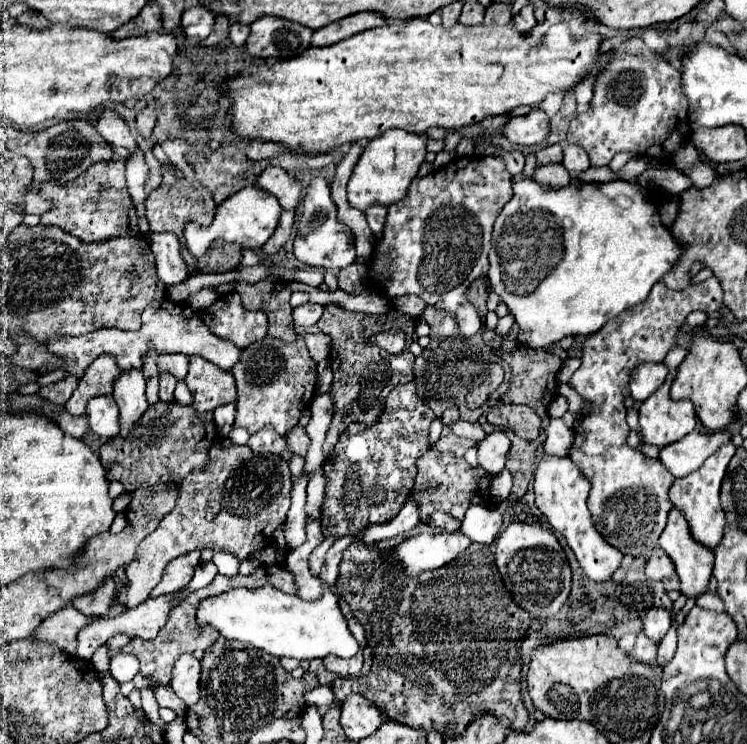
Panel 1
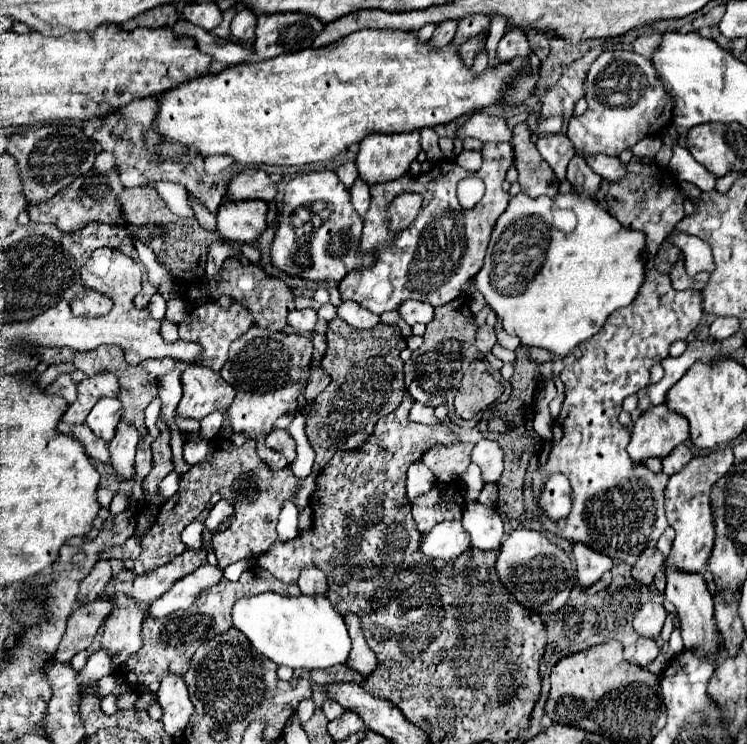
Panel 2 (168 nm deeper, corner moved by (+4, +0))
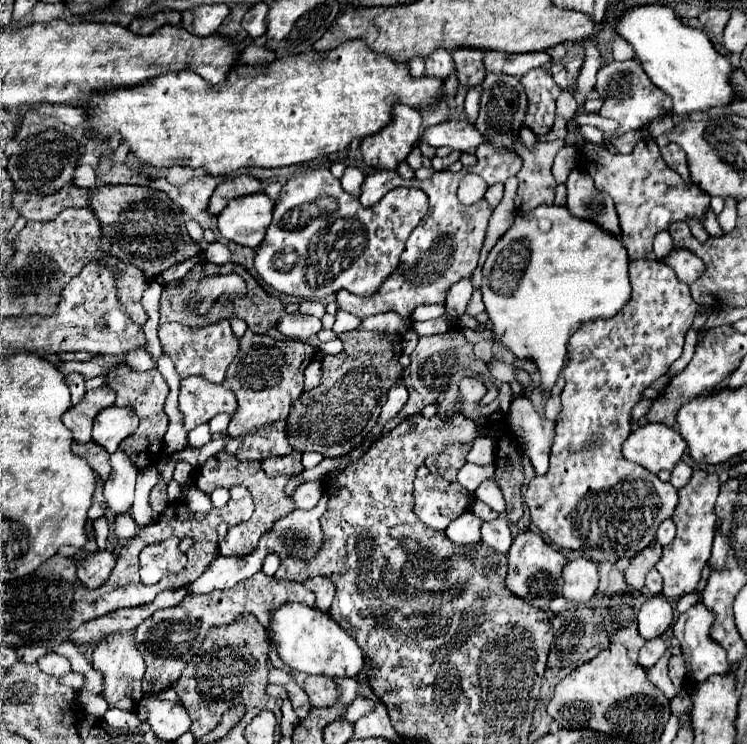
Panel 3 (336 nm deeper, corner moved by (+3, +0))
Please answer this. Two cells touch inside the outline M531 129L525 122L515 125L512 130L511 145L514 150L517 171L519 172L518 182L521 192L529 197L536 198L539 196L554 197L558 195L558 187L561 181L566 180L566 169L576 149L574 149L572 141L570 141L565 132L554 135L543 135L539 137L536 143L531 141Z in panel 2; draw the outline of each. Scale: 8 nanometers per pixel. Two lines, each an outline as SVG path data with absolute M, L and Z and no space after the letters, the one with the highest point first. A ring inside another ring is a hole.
M525 122L515 125L512 130L511 145L514 150L518 182L521 192L529 197L554 197L558 195L558 181L549 163L541 157L536 143L531 141L531 129Z
M565 132L554 135L543 135L536 142L536 147L541 157L549 163L553 169L559 182L566 180L566 169L576 149L574 149L572 141L570 141Z

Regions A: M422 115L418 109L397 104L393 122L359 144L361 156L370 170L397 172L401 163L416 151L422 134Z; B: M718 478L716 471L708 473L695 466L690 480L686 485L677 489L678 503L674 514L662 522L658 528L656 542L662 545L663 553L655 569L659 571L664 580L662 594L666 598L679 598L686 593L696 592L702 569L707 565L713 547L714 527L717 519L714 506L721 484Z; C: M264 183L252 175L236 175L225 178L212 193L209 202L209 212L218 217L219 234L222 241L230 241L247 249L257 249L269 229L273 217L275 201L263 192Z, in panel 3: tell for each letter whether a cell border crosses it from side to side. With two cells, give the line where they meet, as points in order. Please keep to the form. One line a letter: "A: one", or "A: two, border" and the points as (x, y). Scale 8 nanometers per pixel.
A: one
B: two, border (671, 518), (676, 528), (675, 534), (673, 539), (663, 548)
C: two, border (262, 192), (235, 196), (221, 209), (218, 215)

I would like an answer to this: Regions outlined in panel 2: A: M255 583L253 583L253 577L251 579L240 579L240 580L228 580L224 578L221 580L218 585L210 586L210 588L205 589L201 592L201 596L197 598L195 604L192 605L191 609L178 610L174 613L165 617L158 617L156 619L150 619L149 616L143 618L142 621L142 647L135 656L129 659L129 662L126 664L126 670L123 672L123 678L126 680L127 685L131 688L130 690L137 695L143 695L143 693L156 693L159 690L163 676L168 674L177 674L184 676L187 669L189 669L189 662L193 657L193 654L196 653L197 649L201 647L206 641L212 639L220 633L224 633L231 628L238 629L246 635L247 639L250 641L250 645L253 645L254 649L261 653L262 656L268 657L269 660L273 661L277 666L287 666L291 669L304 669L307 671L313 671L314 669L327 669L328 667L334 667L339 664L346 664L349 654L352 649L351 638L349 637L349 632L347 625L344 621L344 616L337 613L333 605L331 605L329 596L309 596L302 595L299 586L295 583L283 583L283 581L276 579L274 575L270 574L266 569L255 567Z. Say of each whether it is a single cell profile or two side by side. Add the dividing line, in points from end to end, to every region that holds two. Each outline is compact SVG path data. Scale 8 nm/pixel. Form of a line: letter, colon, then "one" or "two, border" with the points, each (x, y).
A: two, border (301, 595), (287, 595), (266, 590), (257, 594), (242, 596), (231, 607), (233, 627)

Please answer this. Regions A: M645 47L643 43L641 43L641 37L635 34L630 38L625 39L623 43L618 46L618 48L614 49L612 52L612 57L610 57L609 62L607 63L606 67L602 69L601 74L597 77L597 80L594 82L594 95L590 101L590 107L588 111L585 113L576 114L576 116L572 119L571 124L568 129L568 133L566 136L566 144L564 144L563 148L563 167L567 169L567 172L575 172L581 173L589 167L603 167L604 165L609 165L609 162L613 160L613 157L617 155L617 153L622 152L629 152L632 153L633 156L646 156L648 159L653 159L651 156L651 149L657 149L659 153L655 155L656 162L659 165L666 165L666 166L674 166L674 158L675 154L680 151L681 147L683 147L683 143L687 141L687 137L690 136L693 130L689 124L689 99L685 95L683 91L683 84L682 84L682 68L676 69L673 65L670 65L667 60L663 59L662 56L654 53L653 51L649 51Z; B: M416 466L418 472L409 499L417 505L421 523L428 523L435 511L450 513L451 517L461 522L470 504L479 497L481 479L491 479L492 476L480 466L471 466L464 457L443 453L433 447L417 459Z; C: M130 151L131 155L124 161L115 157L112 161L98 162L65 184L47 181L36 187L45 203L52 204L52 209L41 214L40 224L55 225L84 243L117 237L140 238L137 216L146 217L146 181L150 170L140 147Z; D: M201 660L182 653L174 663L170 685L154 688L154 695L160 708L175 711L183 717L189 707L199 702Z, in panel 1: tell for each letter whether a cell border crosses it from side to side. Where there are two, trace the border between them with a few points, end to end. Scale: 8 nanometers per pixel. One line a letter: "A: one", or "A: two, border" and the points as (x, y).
A: two, border (567, 143), (577, 144), (585, 152), (590, 165)
B: one
C: two, border (124, 161), (126, 187), (135, 211), (138, 214)
D: two, border (170, 685), (170, 688), (187, 708)

